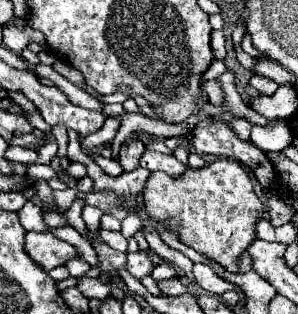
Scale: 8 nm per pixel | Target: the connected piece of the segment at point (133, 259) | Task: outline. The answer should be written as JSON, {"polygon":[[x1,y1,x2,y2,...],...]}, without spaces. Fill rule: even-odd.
{"polygon":[[128,251,128,261,126,261,126,269,130,275,134,275,136,279,144,279,146,275,152,273,154,263,152,259,146,255,146,251]]}

